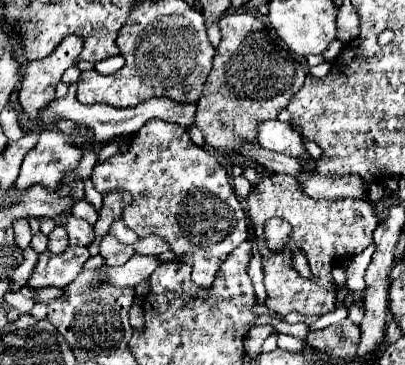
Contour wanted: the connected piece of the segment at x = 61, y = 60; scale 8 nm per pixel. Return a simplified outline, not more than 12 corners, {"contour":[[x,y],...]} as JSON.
{"contour":[[68,36],[44,60],[28,62],[18,100],[30,118],[56,98],[82,38]]}

